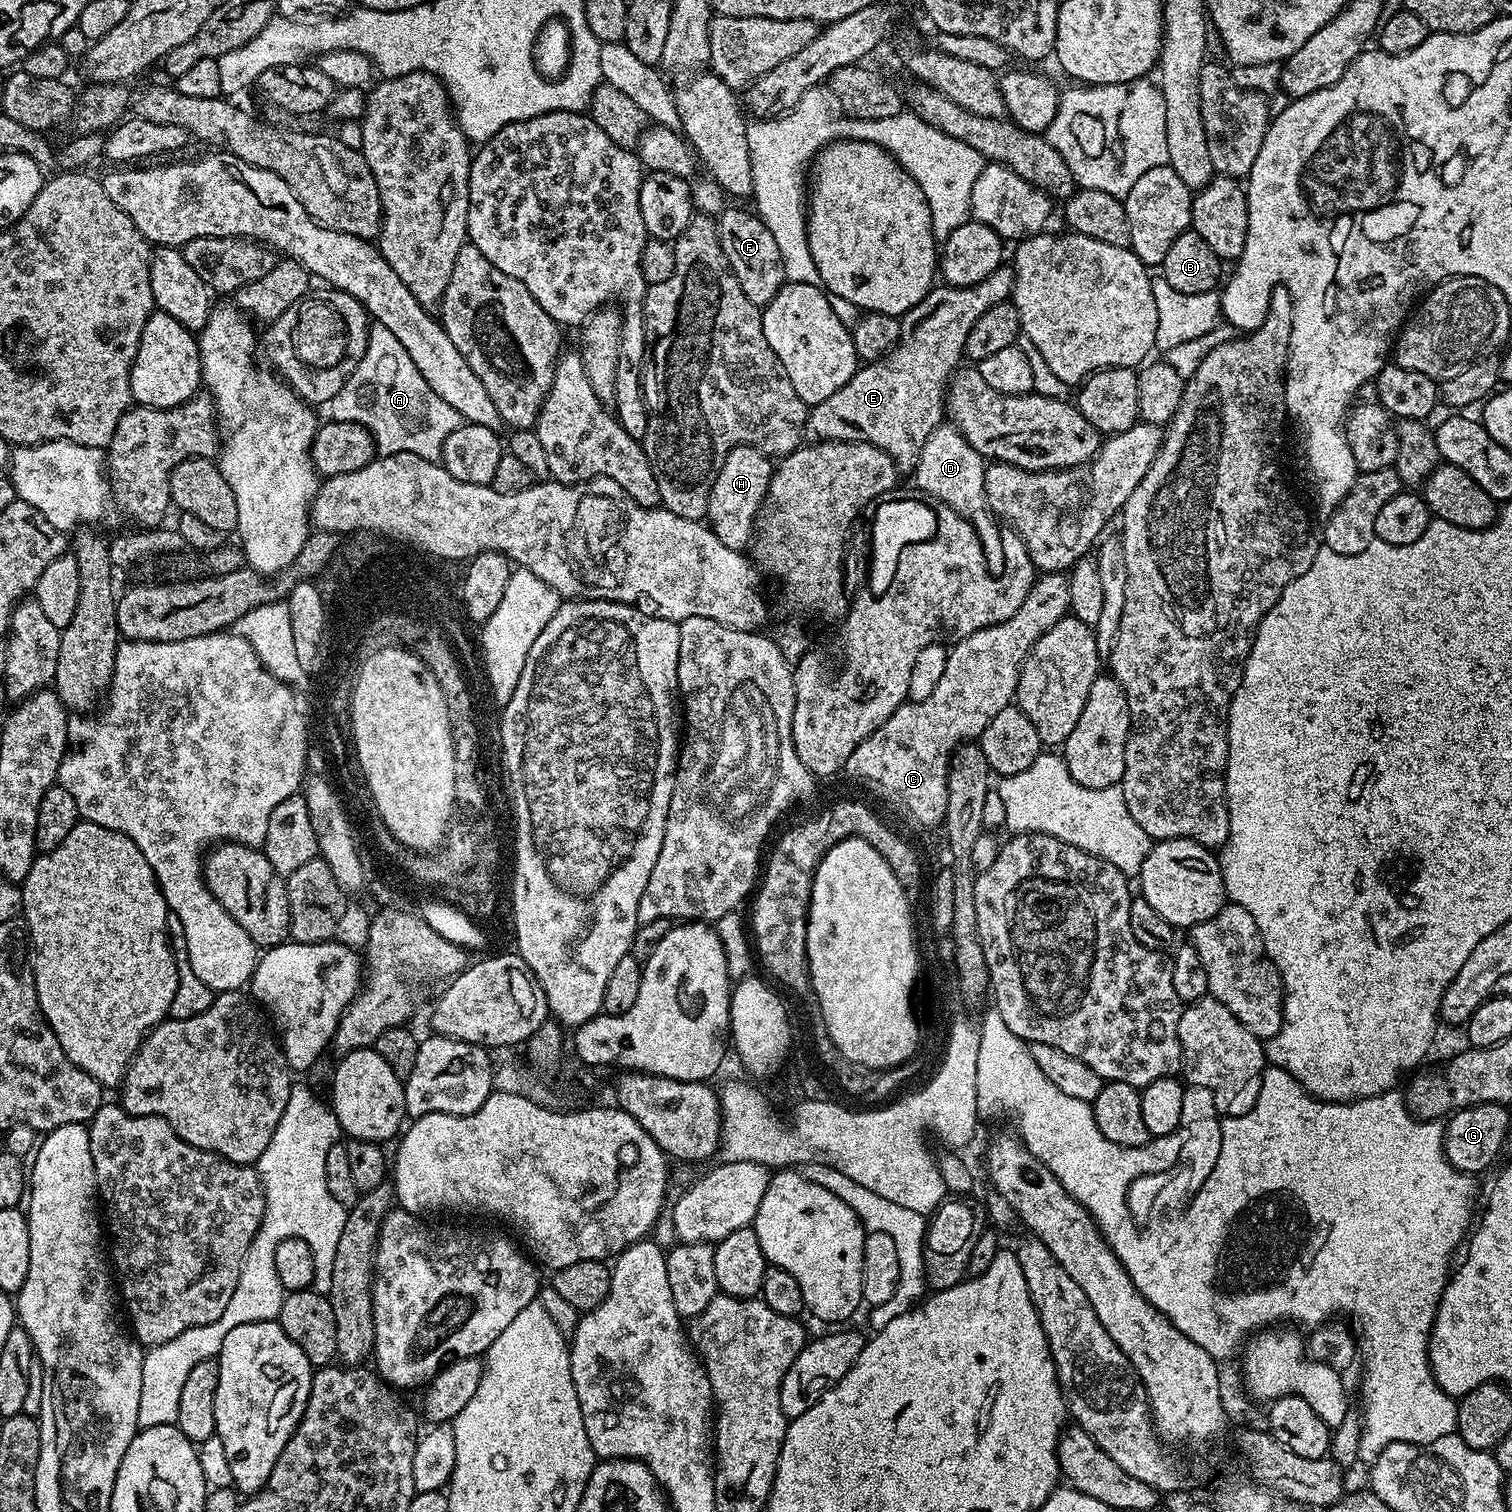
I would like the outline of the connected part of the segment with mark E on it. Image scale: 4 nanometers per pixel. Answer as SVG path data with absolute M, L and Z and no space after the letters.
M1001 266L994 270L994 274L982 278L982 282L974 286L933 287L932 291L922 298L922 302L918 302L909 312L904 313L900 320L898 342L885 356L857 367L850 382L846 382L842 390L834 390L834 394L830 394L826 402L811 405L808 420L804 423L803 435L808 436L807 439L812 442L837 440L855 444L873 444L895 460L901 473L911 473L922 454L922 446L926 446L926 438L930 438L932 431L942 423L942 417L946 412L946 389L953 373L961 367L966 338L970 338L974 322L978 322L982 314L991 312L994 306L1005 303L1011 297L1013 283L1011 267Z

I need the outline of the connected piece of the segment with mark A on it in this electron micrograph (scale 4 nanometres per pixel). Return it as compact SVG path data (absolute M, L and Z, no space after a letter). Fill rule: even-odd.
M377 323L368 329L368 345L362 362L358 362L342 390L334 394L331 408L332 420L361 424L374 433L376 451L380 456L405 452L433 462L440 459L442 442L446 442L462 422L458 410L442 402L442 398L426 386L426 378L418 374L418 366L414 366L414 362L410 362L410 354L402 350L402 342L398 342L386 326ZM400 427L405 430L400 430Z

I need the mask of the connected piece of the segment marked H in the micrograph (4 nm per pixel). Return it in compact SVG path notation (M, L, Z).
M743 444L726 454L722 470L718 470L718 478L714 478L714 486L710 490L706 517L708 527L722 546L744 550L751 545L757 513L768 499L768 483L772 480L773 471L773 461L757 448Z

